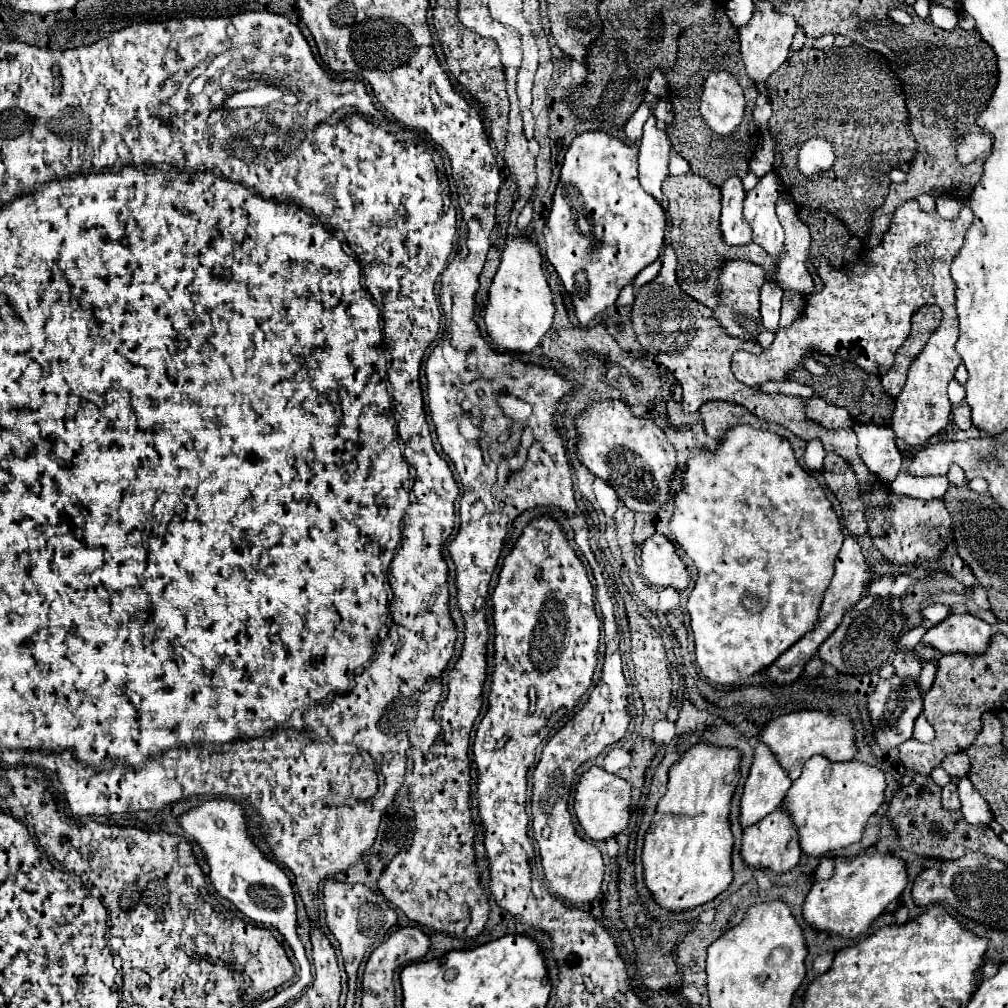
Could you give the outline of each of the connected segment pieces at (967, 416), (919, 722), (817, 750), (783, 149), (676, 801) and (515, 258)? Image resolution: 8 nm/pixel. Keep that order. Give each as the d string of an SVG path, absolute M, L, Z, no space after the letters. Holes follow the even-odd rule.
M963 405L963 407L953 411L953 423L963 431L971 429L971 409L969 409L969 405Z
M919 715L919 717L915 719L913 737L915 737L917 741L933 741L933 739L935 739L935 735L933 735L933 727L925 721L923 715Z
M797 711L789 715L781 715L777 719L767 721L767 725L759 731L759 739L773 751L783 771L795 781L801 775L801 769L807 759L813 755L823 755L829 761L851 761L855 755L855 737L853 725L845 715L823 715L819 711Z
M855 43L841 47L841 49L839 49L839 55L827 55L827 53L821 51L821 49L813 49L813 47L807 49L807 47L803 47L801 51L791 53L791 57L767 79L767 87L769 87L767 97L769 97L769 101L771 101L771 105L773 105L773 115L771 115L771 119L769 119L769 131L771 131L773 139L775 139L775 163L773 163L773 169L775 169L775 173L779 175L779 179L783 181L783 189L789 189L789 193L793 195L793 199L795 199L797 205L807 205L809 209L827 209L829 213L833 213L837 219L841 219L841 221L847 225L847 229L849 229L851 235L863 239L863 237L867 235L867 229L871 227L871 213L873 213L873 209L875 209L875 207L881 207L883 201L885 201L885 197L887 197L887 187L889 187L889 173L891 173L891 169L897 169L897 167L901 167L901 165L909 165L909 163L915 159L915 153L917 153L915 135L911 133L911 127L907 125L907 121L909 121L907 103L905 103L903 93L899 93L899 85L895 85L895 81L891 81L891 67L889 67L889 63L881 57L881 53L863 49L863 45L855 45ZM809 137L825 137L825 139L829 139L829 141L835 145L835 155L837 155L837 159L835 159L835 163L833 163L833 167L831 167L829 171L825 171L823 175L819 175L817 181L799 181L799 179L801 179L801 173L799 173L799 169L795 167L795 165L797 165L797 149L799 149L799 145L801 145L803 141L807 141Z
M695 745L683 755L681 761L677 761L669 769L667 793L657 803L657 811L645 835L645 845L641 855L645 887L659 907L673 913L691 911L697 905L703 905L715 899L729 887L733 879L733 873L731 873L733 835L729 829L729 801L733 797L735 783L737 783L737 777L731 779L731 775L735 775L739 767L739 757L741 753L737 749Z
M515 235L507 241L501 255L501 265L489 287L489 299L485 305L485 327L491 341L505 353L531 353L553 323L553 297L547 279L541 269L539 247L527 239Z

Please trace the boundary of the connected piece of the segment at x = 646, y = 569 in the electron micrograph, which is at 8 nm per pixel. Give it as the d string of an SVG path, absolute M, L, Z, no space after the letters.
M653 535L643 543L641 549L641 573L649 585L685 589L689 573L685 563L677 557L675 547L665 535Z

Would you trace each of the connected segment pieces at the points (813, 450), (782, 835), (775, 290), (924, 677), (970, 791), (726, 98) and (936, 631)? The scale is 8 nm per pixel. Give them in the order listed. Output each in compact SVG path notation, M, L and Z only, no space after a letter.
M817 439L815 441L809 441L807 443L807 449L805 449L805 465L811 471L819 471L823 467L823 457L825 457L823 443L819 443Z
M777 807L773 813L769 813L763 821L759 821L759 823L755 823L755 825L751 825L743 831L741 857L749 867L769 869L773 873L787 873L799 863L801 849L799 849L799 843L797 843L795 825L787 817L787 813L783 813L781 807Z
M765 283L761 289L761 321L767 331L775 331L779 327L779 311L781 311L783 289L773 283Z
M929 661L929 663L923 663L923 669L921 669L921 675L917 679L918 687L922 692L926 692L931 683L933 683L933 677L935 677L935 663Z
M967 777L959 781L959 799L963 805L961 811L969 823L983 825L991 823L993 815L989 811L989 804L983 797L979 797L979 793L973 789L973 785Z
M711 71L703 83L699 113L719 135L729 135L743 121L745 99L737 79L727 71Z
M949 615L945 621L927 629L921 641L931 645L939 655L983 655L991 637L993 627L989 623L973 615Z

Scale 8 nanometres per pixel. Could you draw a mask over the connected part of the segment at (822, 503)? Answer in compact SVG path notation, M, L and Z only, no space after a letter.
M735 425L731 427L719 441L715 451L709 449L693 449L691 459L687 459L687 467L681 473L681 491L673 495L673 505L675 511L669 519L669 531L675 539L675 543L693 559L697 567L697 581L693 591L687 597L687 611L691 617L691 629L693 629L693 639L695 639L695 657L701 673L711 679L713 683L719 685L731 685L743 677L755 675L769 665L777 661L781 653L785 653L795 641L799 641L807 631L815 629L819 609L823 603L823 595L827 591L827 585L831 583L833 577L833 563L837 559L837 553L843 543L843 533L841 533L841 521L839 515L835 513L831 501L825 495L825 489L819 485L819 481L807 473L795 459L791 443L771 431L761 431L753 429L751 425Z

